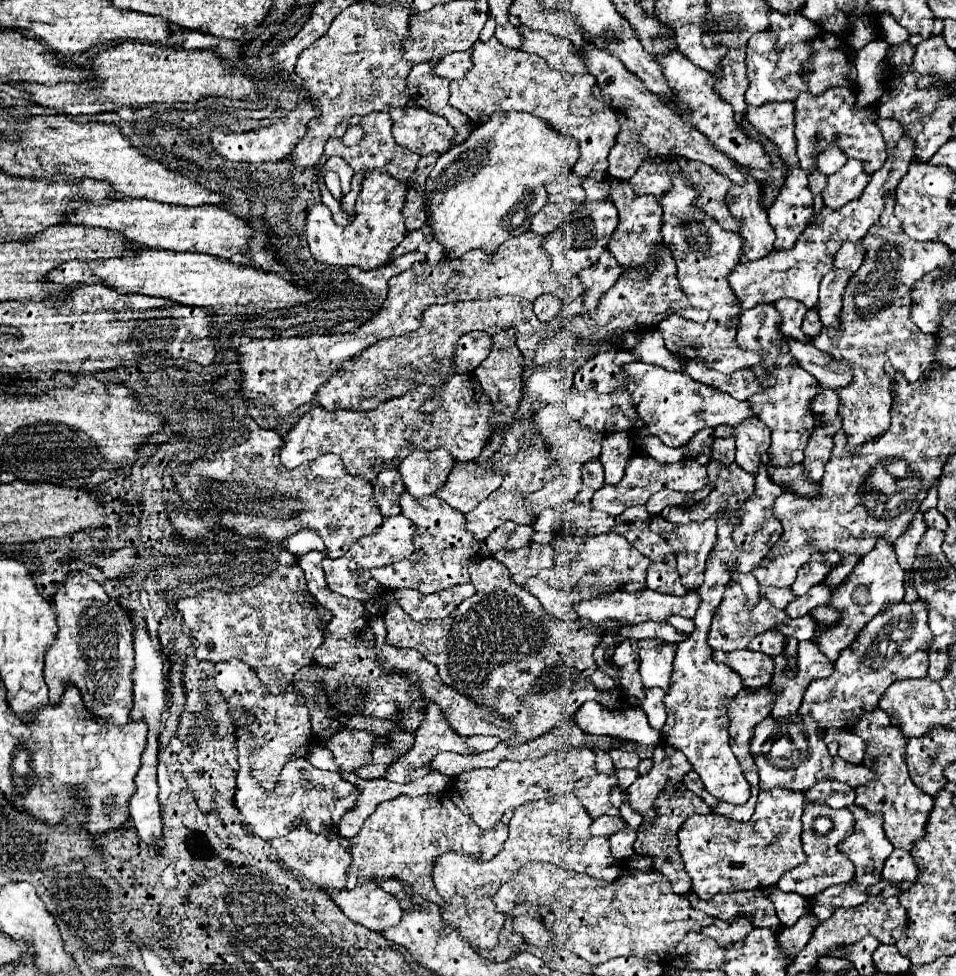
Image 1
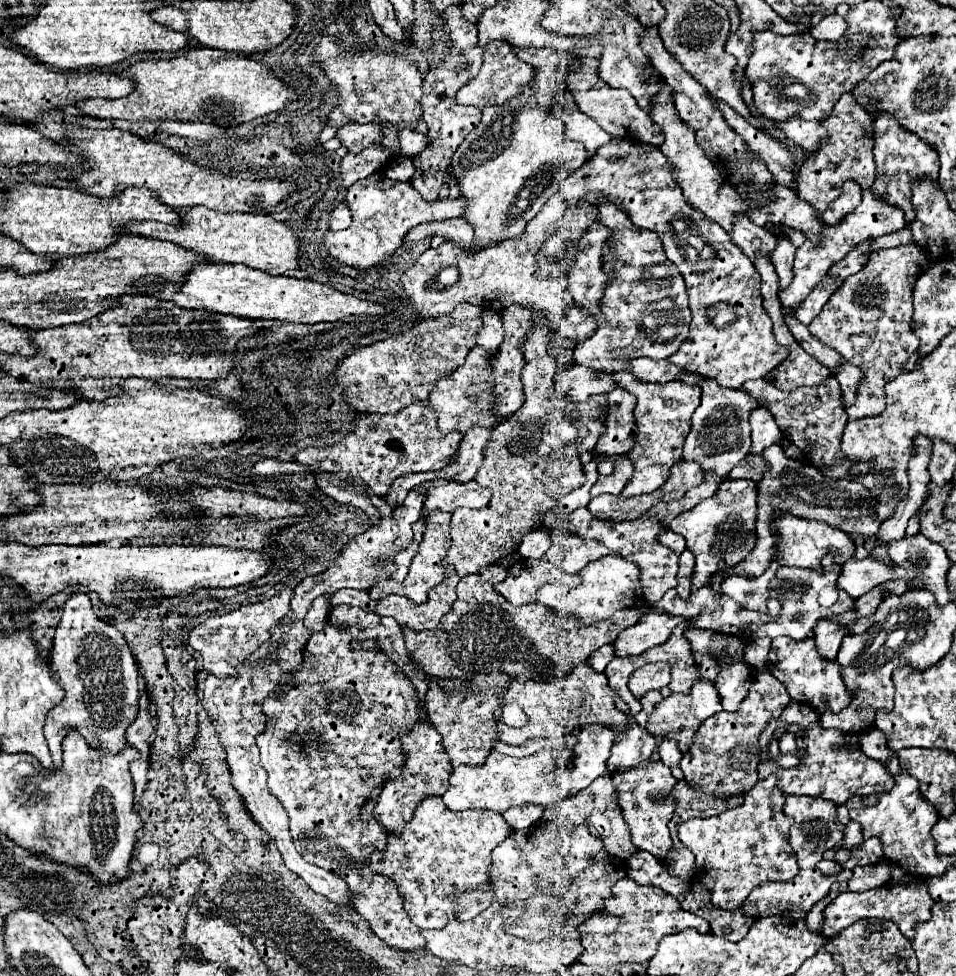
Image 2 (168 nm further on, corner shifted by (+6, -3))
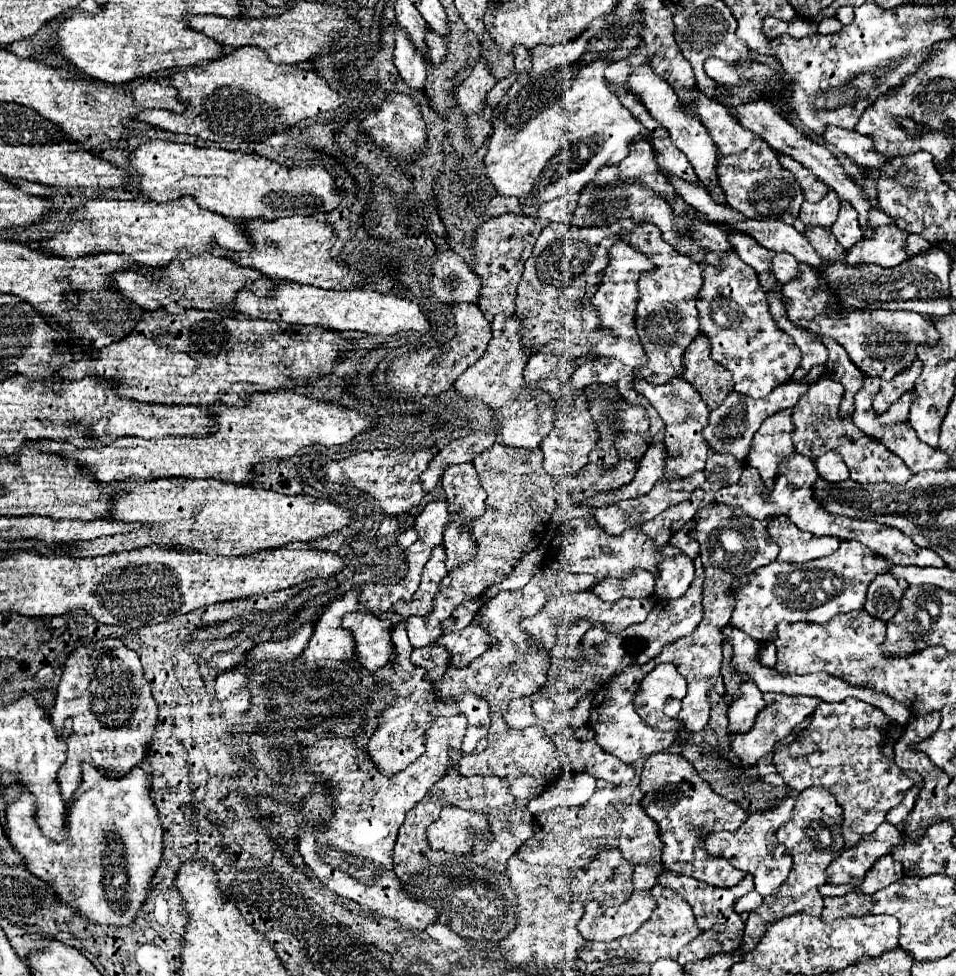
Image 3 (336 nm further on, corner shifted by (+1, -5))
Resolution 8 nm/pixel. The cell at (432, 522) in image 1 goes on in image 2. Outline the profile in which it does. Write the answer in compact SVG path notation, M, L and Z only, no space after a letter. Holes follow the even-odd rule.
M438 509L430 511L430 513L426 515L426 523L424 523L424 525L426 525L426 531L424 531L422 543L420 543L420 547L418 547L418 553L416 553L416 557L414 557L414 561L412 561L412 565L410 565L410 571L408 571L406 579L404 579L402 583L394 581L392 577L390 577L390 579L384 579L384 581L378 581L378 583L374 583L374 585L368 589L370 597L374 597L374 599L378 601L378 599L382 599L382 597L386 597L386 595L390 595L390 593L396 593L396 595L404 595L404 597L412 599L414 603L424 603L424 601L428 599L428 591L430 591L434 585L442 583L446 577L450 577L450 573L454 573L452 567L446 567L446 565L442 563L444 557L446 557L446 551L448 551L451 546L450 517L452 517L452 515L446 513L446 511L438 511Z

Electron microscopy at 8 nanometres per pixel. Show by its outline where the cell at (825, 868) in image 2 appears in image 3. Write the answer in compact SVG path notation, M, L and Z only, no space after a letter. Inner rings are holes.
M849 697L841 703L821 703L813 713L811 725L795 739L795 745L782 746L775 752L773 764L791 789L825 787L837 797L843 810L845 847L835 859L855 847L864 835L873 833L885 821L885 813L899 805L903 795L915 785L881 751L887 741L895 743L901 735L903 731L895 729L893 721L879 709Z

